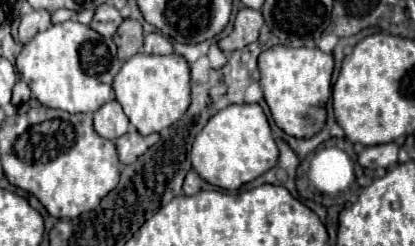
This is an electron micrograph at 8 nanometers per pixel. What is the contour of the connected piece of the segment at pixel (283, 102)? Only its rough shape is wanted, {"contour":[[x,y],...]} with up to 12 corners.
{"contour":[[275,45],[259,83],[277,127],[325,125],[333,55]]}

